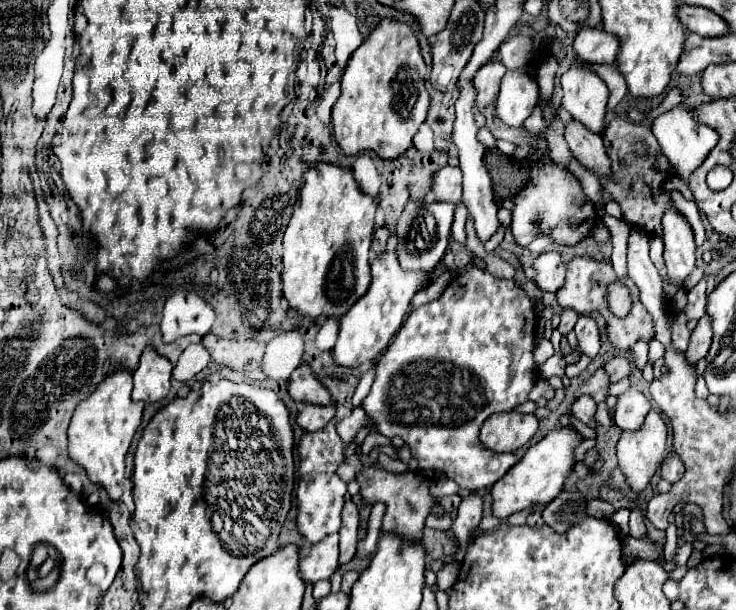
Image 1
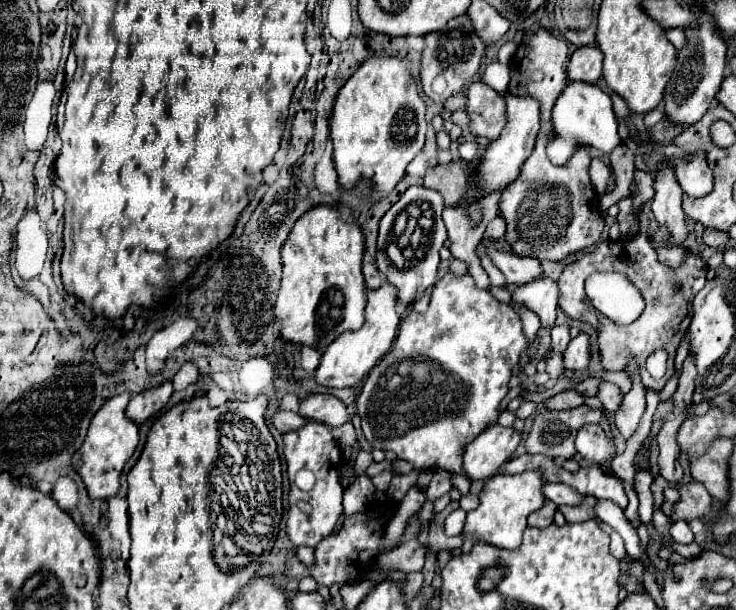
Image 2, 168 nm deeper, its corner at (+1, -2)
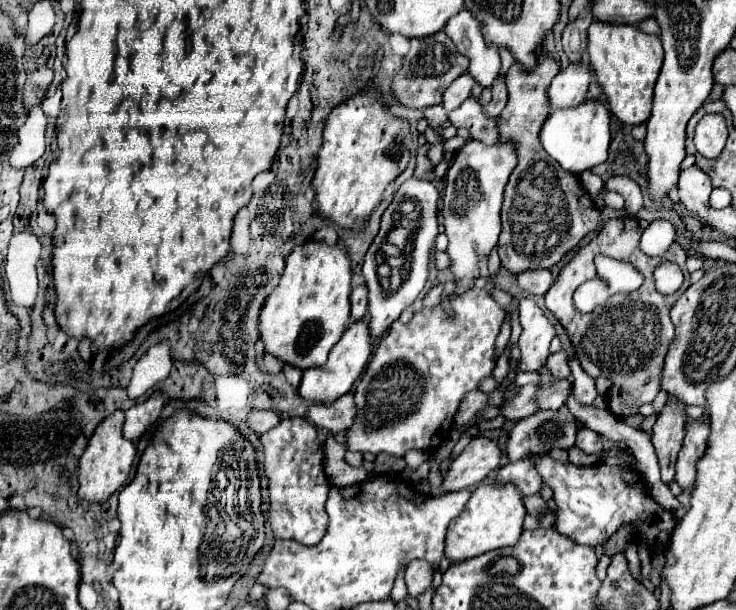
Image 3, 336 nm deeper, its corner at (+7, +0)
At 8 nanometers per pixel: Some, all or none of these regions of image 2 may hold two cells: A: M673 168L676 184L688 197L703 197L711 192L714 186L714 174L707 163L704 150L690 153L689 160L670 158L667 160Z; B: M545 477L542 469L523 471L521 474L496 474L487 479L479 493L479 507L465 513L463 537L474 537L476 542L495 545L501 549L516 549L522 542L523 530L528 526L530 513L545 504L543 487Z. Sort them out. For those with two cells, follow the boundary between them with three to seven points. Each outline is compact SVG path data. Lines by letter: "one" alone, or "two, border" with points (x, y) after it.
A: one
B: one

